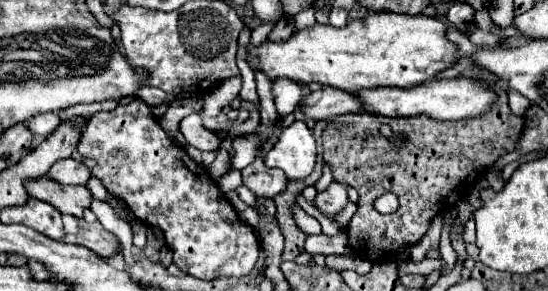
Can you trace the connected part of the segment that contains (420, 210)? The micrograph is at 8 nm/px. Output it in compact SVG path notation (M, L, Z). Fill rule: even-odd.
M497 81L493 83L493 89L499 95L497 103L485 115L473 119L437 121L427 115L393 119L359 113L339 115L327 123L323 133L325 163L329 163L337 181L349 183L359 193L357 213L345 229L349 245L355 251L379 261L379 253L387 257L389 251L399 253L401 249L419 243L433 217L449 213L459 199L465 199L465 195L473 191L495 159L515 149L523 131L523 117L511 113L505 85ZM383 123L387 123L395 135L405 135L399 147L381 135L379 129ZM385 193L397 195L399 209L381 215L373 203L367 205L367 201L375 201L375 197Z

